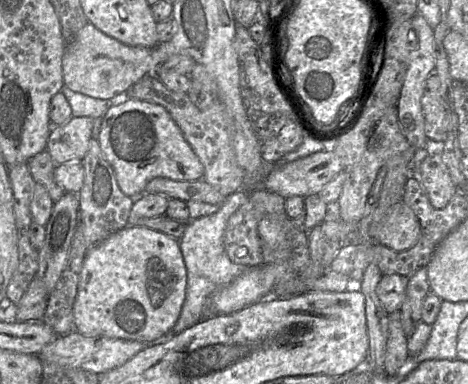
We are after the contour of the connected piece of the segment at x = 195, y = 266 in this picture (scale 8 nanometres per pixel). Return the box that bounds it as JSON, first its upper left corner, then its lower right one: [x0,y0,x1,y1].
[166,190,248,336]

